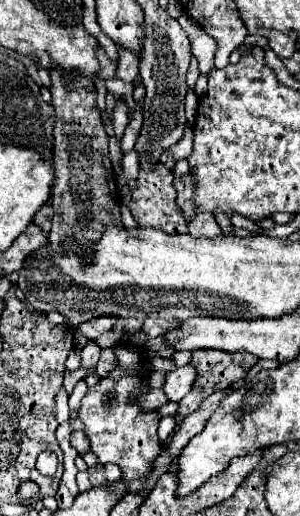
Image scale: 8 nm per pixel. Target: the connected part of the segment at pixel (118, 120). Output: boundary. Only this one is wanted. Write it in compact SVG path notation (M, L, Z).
M121 102L121 104L115 108L115 114L113 114L113 128L115 128L115 136L123 138L127 122L129 122L129 118L127 118L127 106L125 106L125 102Z

